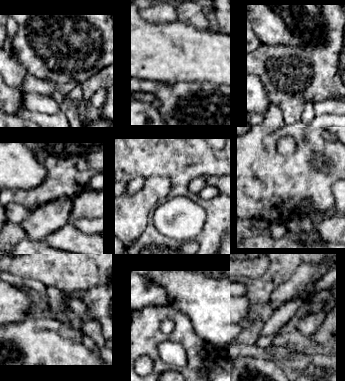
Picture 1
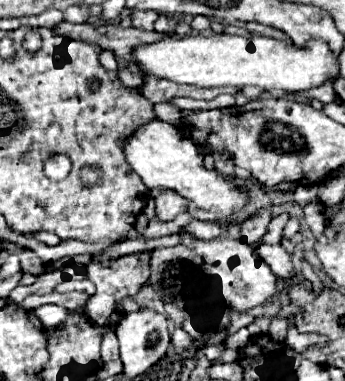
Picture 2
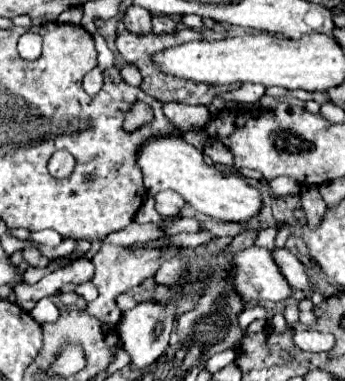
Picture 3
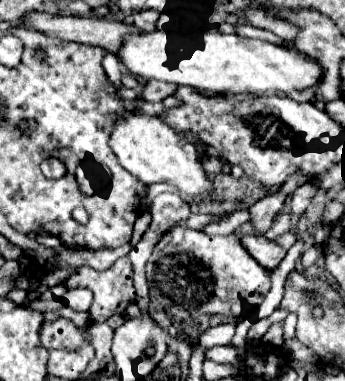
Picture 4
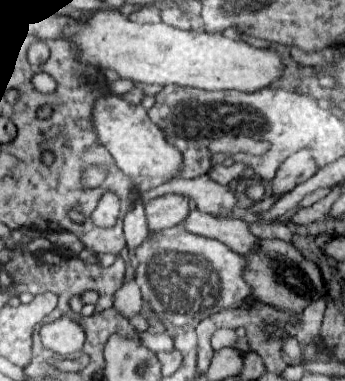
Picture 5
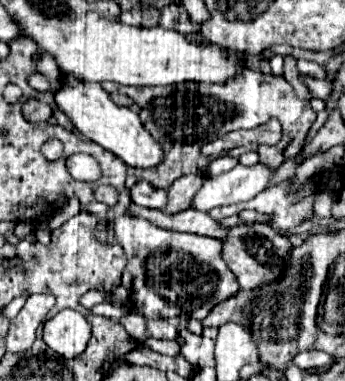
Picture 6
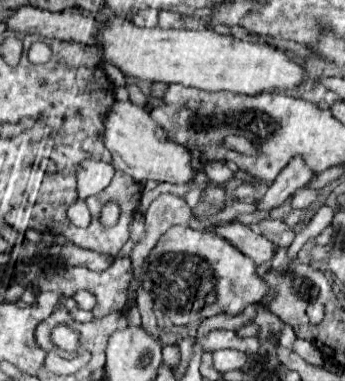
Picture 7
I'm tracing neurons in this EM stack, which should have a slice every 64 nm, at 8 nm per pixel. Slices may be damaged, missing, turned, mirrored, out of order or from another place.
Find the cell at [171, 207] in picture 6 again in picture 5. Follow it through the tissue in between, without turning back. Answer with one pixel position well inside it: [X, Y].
[166, 212]

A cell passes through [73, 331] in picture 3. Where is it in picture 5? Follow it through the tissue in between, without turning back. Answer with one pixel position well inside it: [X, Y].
[64, 366]

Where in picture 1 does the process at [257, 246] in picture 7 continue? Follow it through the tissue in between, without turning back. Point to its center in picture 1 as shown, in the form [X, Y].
[69, 239]

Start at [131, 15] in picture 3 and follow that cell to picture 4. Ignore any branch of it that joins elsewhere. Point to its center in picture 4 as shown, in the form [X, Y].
[146, 20]

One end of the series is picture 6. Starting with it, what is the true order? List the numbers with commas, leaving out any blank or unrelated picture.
6, 1, 5, 7, 4, 2, 3

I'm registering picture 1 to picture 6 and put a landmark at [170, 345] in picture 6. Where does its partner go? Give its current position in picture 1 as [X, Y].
[53, 105]

